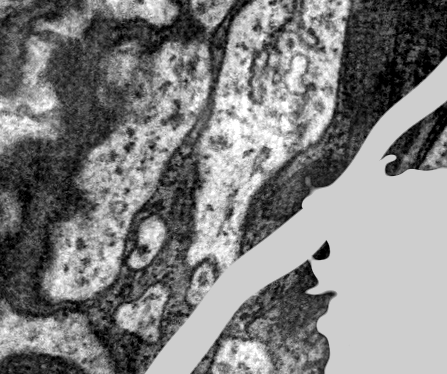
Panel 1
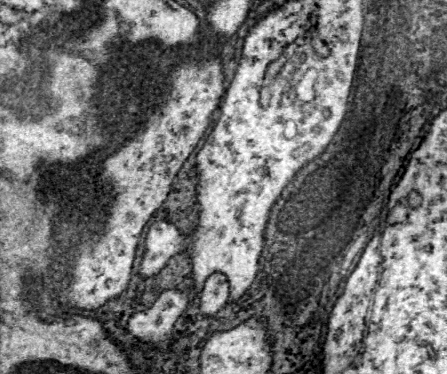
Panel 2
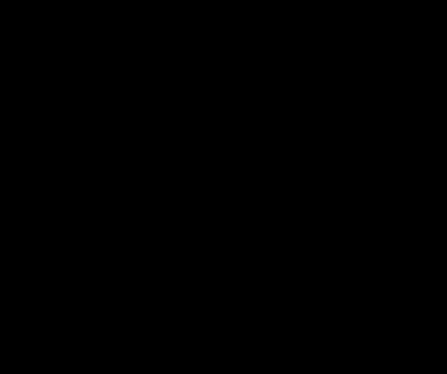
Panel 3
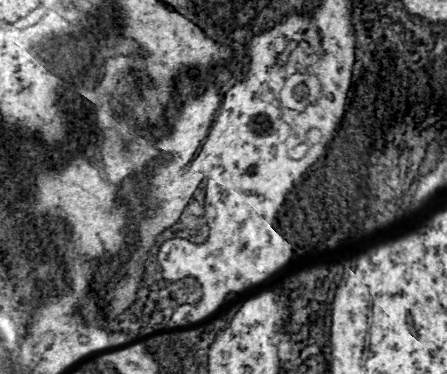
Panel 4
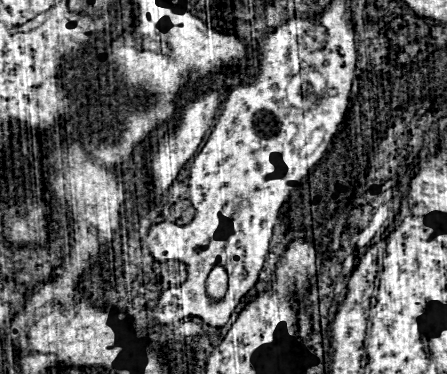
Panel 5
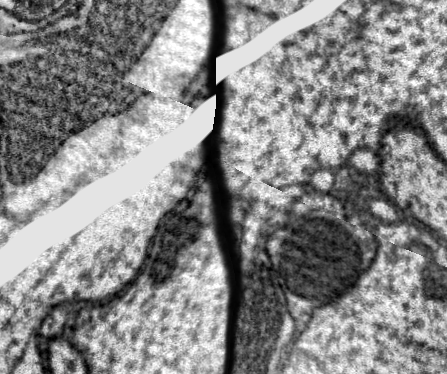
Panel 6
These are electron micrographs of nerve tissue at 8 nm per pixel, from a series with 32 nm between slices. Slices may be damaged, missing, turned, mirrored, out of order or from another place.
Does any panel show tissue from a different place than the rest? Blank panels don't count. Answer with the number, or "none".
6

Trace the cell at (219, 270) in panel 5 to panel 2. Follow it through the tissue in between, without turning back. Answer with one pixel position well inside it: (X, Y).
(216, 293)

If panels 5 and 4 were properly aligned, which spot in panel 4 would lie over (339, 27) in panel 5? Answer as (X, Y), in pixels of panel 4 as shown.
(335, 32)

